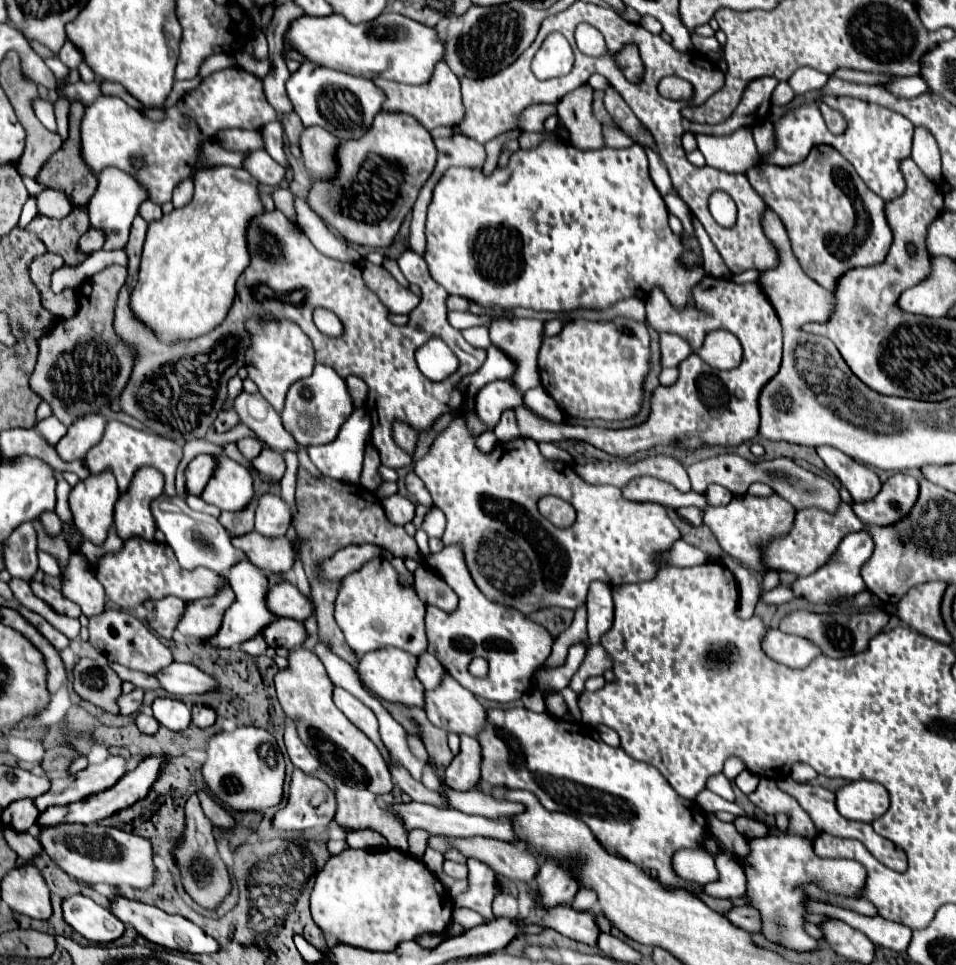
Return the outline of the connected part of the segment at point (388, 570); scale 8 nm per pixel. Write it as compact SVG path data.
M373 557L361 565L361 569L349 573L339 581L339 593L335 599L335 621L341 627L347 645L363 655L377 647L393 645L413 655L421 655L427 649L425 637L425 603L417 597L415 589L401 587L391 563L383 557Z

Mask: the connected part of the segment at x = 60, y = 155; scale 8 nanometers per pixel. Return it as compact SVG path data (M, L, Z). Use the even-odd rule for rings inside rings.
M77 101L71 103L71 111L69 111L69 137L63 141L61 149L55 151L49 157L49 161L41 169L41 175L37 177L39 183L45 183L51 189L63 191L69 197L73 207L85 207L89 203L95 187L97 187L97 177L85 167L85 163L81 163L81 155L79 155L79 147L81 147L81 143L79 143L79 125L81 125L83 111L85 111L85 107L81 103L77 103Z

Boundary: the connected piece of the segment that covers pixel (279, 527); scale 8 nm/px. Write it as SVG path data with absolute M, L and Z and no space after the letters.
M263 493L255 513L255 531L263 537L285 537L291 525L291 511L287 503L277 497Z

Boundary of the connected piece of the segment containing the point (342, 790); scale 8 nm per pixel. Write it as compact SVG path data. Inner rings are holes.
M337 781L335 799L337 799L335 821L339 825L379 831L387 841L391 841L393 849L407 851L407 831L401 829L401 825L397 823L397 819L393 819L393 813L389 809L377 805L375 795L371 791L353 789Z

